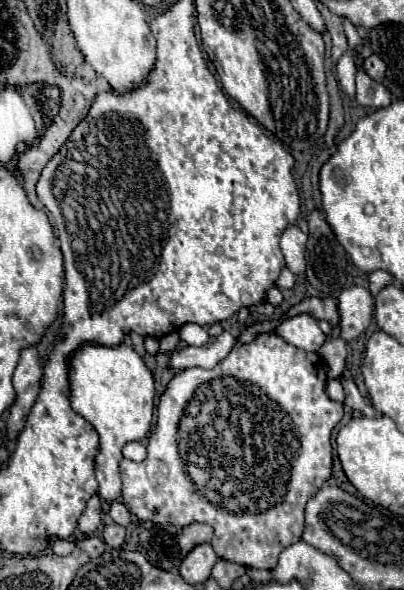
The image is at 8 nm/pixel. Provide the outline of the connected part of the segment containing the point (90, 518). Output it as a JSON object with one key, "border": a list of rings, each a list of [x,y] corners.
{"border":[[[92,496],[86,504],[86,510],[82,512],[82,516],[78,518],[78,530],[84,534],[84,536],[90,536],[96,532],[96,528],[100,526],[102,522],[102,508],[100,508],[100,498],[98,496]]]}

